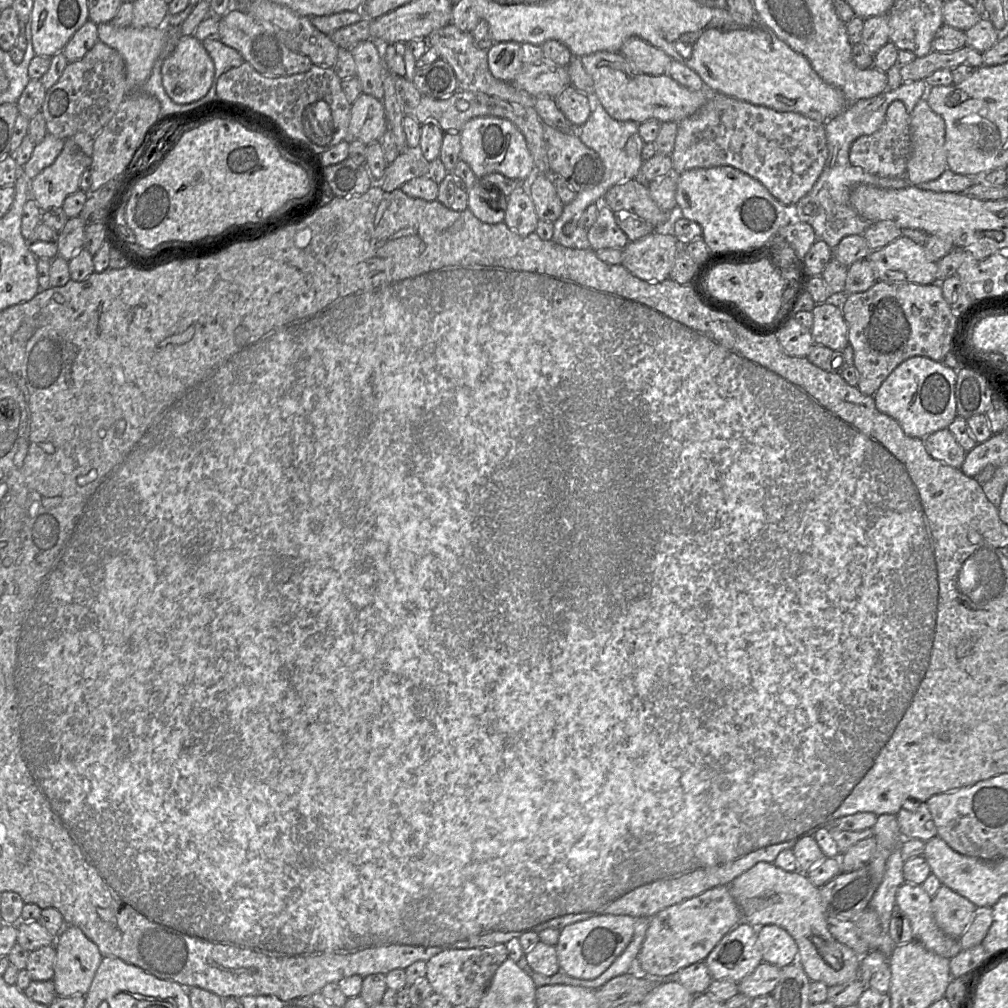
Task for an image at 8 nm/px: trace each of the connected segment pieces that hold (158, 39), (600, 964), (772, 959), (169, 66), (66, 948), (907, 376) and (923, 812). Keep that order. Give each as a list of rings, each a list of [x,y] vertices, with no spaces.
[[[111,23],[97,25],[98,39],[107,46],[115,49],[123,58],[126,68],[127,95],[133,90],[139,89],[149,78],[154,63],[162,49],[171,38],[172,30],[179,27],[167,27],[165,25],[156,28],[116,27]]]
[[[598,915],[567,925],[555,946],[561,971],[582,980],[598,978],[627,948],[635,925],[636,919],[628,915]]]
[[[777,925],[757,928],[757,935],[764,962],[783,968],[798,960],[798,946],[794,938]]]
[[[182,36],[162,64],[162,84],[168,97],[176,104],[190,104],[202,99],[211,88],[215,67],[202,42],[192,36]]]
[[[65,925],[54,942],[56,958],[52,981],[57,996],[85,995],[102,955],[80,928]]]
[[[923,356],[911,357],[899,364],[874,394],[876,408],[893,418],[904,433],[924,439],[946,429],[957,416],[955,401],[956,371],[942,362]]]
[[[907,800],[896,814],[902,839],[928,841],[938,835],[926,802]]]

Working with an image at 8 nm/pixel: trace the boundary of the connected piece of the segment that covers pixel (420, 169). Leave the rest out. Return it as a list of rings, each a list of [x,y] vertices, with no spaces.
[[[402,150],[396,159],[389,163],[383,176],[374,183],[384,191],[400,189],[406,182],[428,175],[428,161],[418,151]]]

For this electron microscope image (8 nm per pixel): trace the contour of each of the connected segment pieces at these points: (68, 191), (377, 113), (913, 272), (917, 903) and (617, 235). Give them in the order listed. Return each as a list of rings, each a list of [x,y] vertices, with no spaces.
[[[65,139],[64,147],[55,161],[30,181],[30,197],[41,211],[62,207],[64,200],[79,190],[81,175],[89,170],[91,157],[72,139]]]
[[[361,92],[350,104],[349,138],[377,142],[388,129],[384,102]]]
[[[903,235],[883,248],[870,251],[866,259],[877,281],[919,285],[936,282],[937,263],[927,259],[922,245]]]
[[[904,882],[896,894],[896,907],[909,919],[914,940],[947,959],[962,951],[959,939],[946,935],[936,924],[932,897],[921,885]]]
[[[604,203],[598,212],[596,221],[587,231],[590,248],[597,251],[602,248],[624,249],[630,242],[616,221],[615,213]]]

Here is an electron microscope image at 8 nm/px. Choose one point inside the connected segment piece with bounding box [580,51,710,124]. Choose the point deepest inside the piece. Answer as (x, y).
(626, 94)

